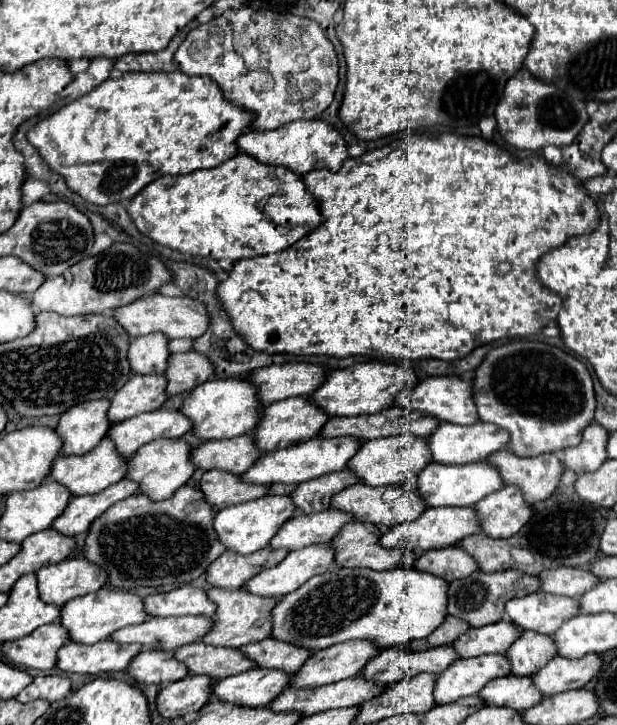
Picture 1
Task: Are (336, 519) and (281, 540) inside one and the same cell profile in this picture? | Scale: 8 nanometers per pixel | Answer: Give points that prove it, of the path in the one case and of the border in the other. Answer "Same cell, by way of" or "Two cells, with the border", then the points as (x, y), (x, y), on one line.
Same cell, by way of (325, 527), (313, 525)

